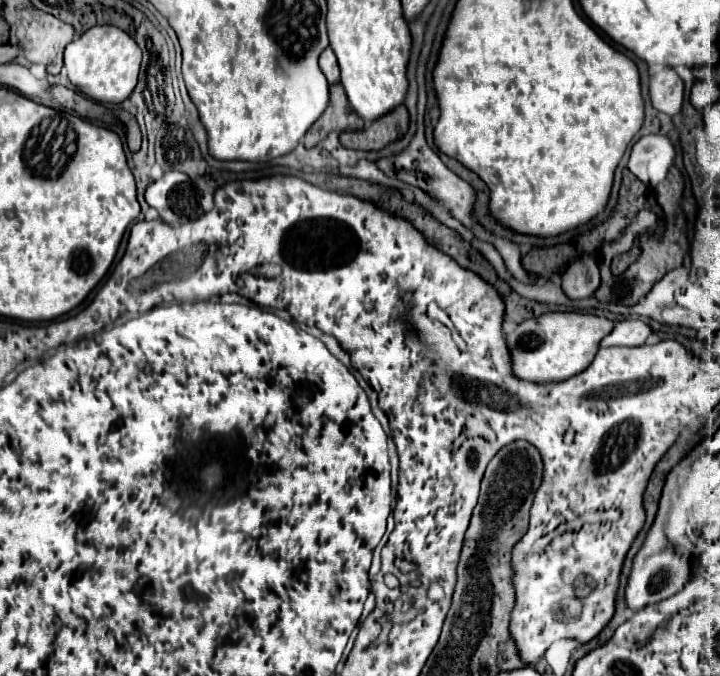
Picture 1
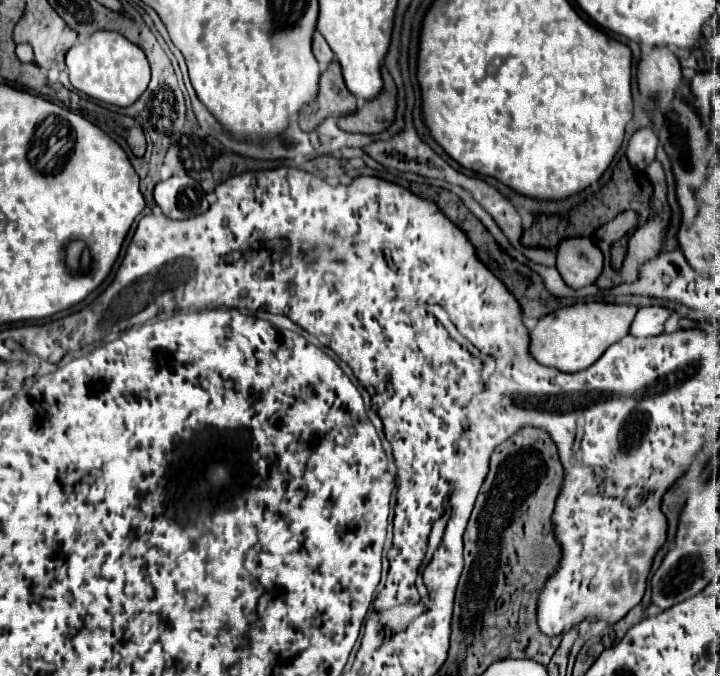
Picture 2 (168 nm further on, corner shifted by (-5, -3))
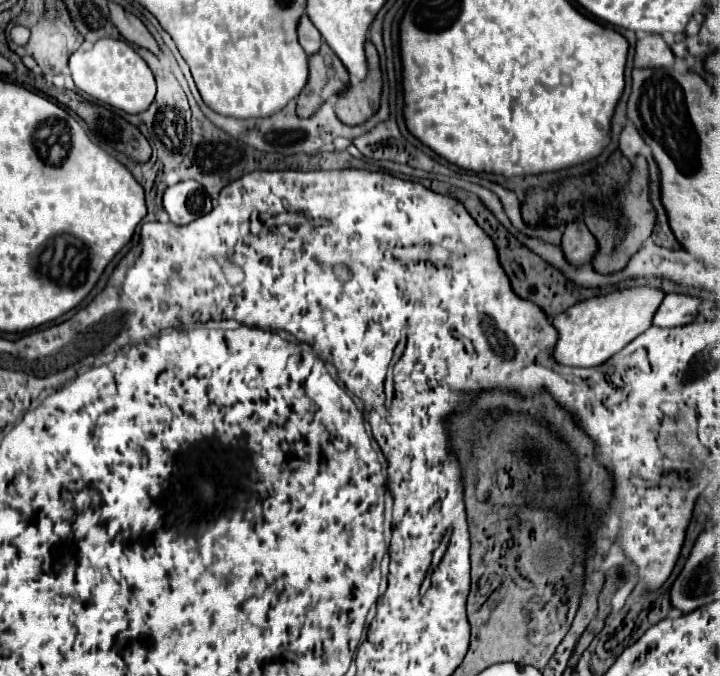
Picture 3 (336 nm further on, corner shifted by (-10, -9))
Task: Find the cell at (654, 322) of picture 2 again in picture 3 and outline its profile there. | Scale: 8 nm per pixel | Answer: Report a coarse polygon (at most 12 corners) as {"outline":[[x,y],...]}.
{"outline":[[666,294],[652,324],[686,326],[698,316],[698,298]]}

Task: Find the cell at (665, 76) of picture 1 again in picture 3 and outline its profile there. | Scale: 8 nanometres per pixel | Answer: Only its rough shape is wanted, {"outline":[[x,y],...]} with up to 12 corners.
{"outline":[[640,34],[636,68],[672,68],[674,54],[656,34]]}

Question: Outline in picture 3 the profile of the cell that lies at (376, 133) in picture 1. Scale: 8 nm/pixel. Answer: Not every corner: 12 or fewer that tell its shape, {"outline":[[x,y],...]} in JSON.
{"outline":[[372,42],[366,44],[368,78],[350,84],[336,102],[348,126],[364,124],[380,108],[382,70]]}

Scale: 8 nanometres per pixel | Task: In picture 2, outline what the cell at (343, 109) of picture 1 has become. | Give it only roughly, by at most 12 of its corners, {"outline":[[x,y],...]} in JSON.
{"outline":[[337,60],[321,72],[319,96],[303,112],[305,132],[357,110]]}

